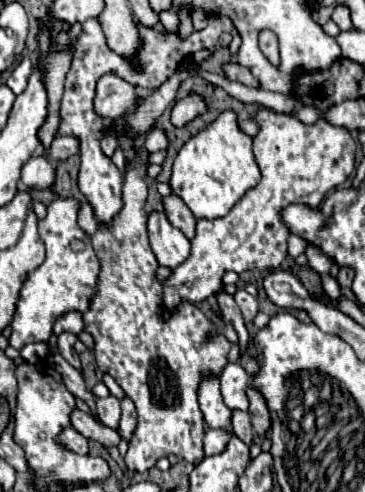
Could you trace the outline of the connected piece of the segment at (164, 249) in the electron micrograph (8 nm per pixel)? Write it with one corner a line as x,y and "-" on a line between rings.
152,212
148,216
148,232
152,252
160,266
176,268
190,256
190,240
178,228
172,228
164,212

